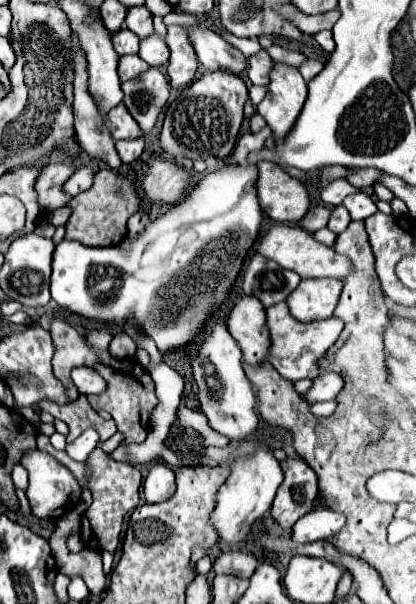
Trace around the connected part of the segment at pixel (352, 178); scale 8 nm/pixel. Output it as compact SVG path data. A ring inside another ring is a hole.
M348 168L348 176L346 180L356 186L356 188L364 188L364 186L372 186L380 176L380 170L372 170L372 168Z

